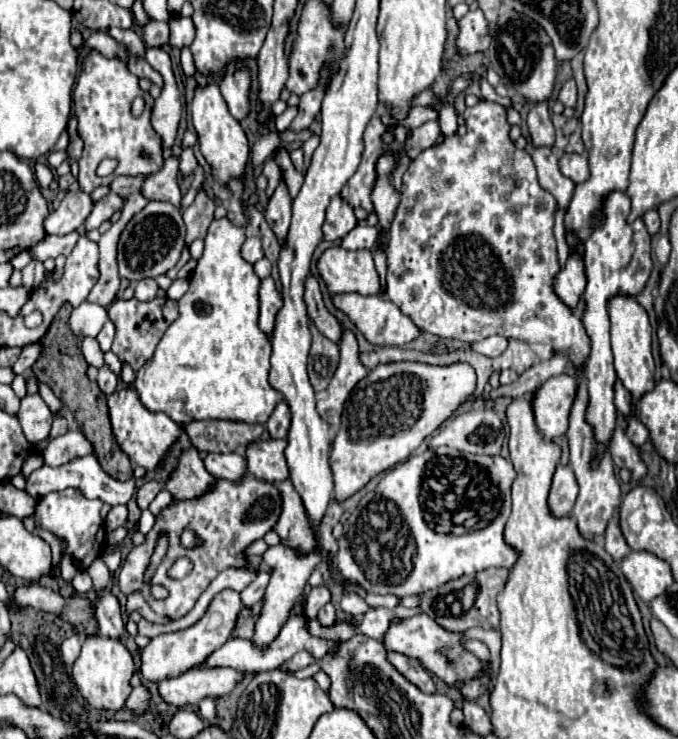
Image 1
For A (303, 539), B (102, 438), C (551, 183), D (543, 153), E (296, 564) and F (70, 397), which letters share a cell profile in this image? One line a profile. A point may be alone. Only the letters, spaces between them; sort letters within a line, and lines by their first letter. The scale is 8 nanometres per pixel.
A
B F
C D
E

